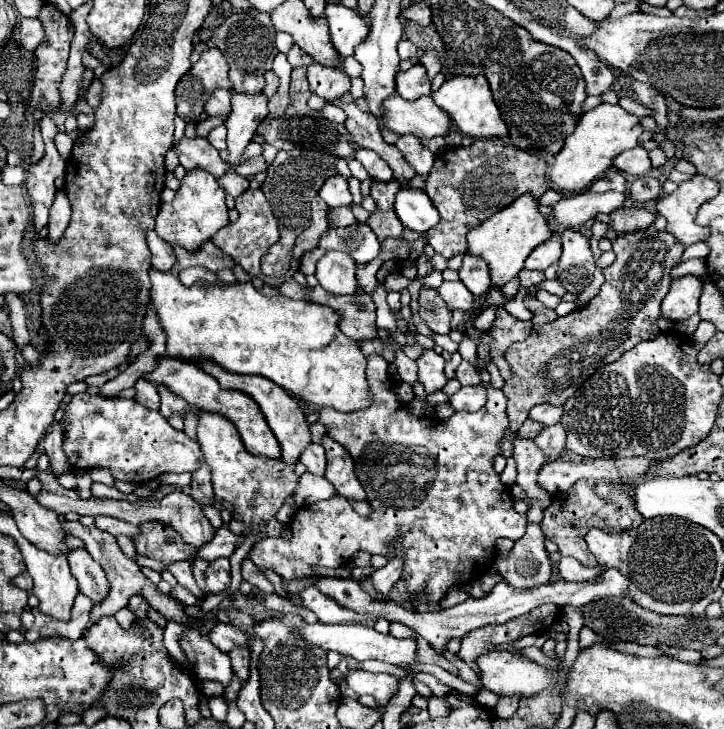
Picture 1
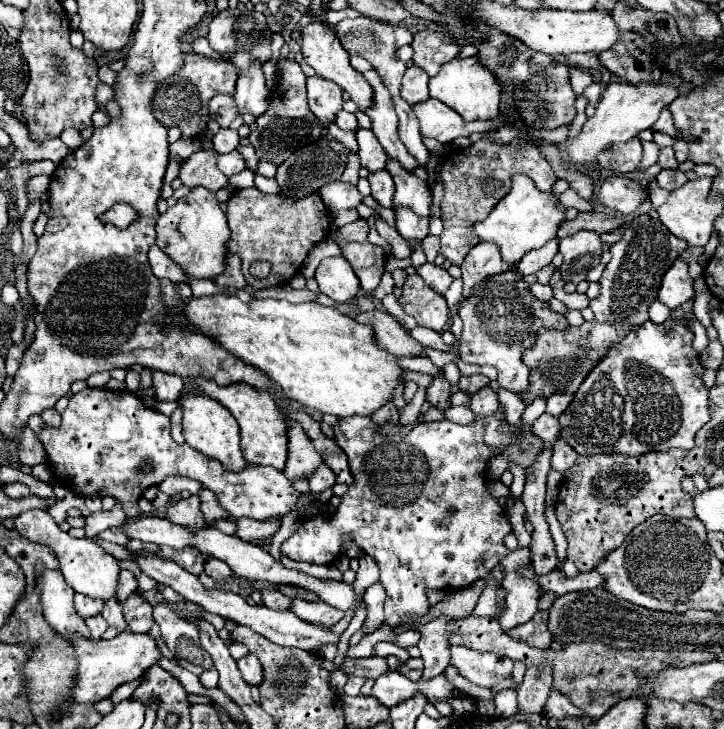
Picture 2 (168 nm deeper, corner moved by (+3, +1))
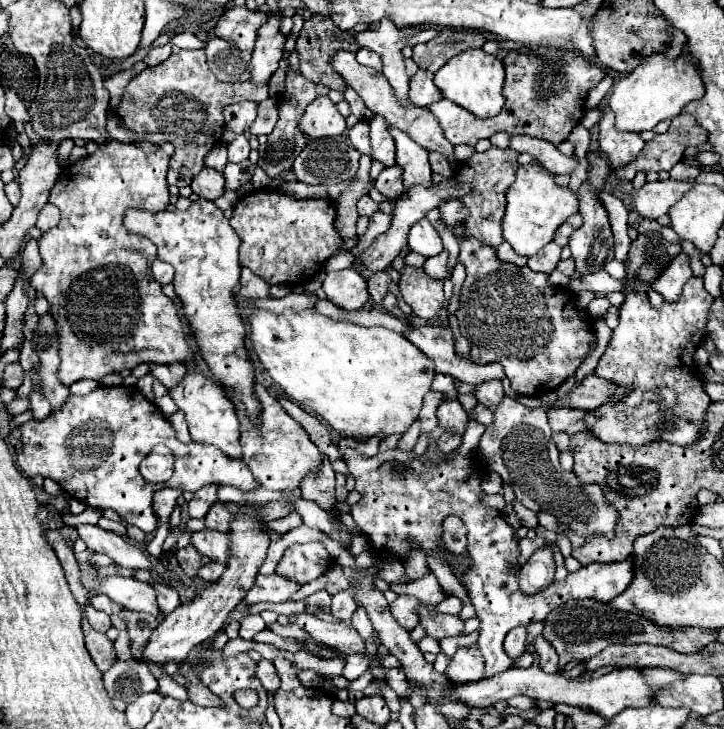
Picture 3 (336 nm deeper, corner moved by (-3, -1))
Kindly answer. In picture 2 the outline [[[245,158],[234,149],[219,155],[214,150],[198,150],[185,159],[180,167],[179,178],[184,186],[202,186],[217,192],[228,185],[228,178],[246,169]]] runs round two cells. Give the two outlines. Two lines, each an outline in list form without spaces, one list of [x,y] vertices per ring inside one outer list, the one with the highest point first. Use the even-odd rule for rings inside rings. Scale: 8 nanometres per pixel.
[[[198,150],[185,159],[180,167],[179,178],[184,186],[202,186],[217,192],[228,185],[227,176],[218,169],[218,153],[214,150]]]
[[[235,149],[228,154],[218,155],[217,163],[218,169],[227,177],[234,176],[247,168],[247,165],[245,165],[245,158],[243,158],[242,154]]]

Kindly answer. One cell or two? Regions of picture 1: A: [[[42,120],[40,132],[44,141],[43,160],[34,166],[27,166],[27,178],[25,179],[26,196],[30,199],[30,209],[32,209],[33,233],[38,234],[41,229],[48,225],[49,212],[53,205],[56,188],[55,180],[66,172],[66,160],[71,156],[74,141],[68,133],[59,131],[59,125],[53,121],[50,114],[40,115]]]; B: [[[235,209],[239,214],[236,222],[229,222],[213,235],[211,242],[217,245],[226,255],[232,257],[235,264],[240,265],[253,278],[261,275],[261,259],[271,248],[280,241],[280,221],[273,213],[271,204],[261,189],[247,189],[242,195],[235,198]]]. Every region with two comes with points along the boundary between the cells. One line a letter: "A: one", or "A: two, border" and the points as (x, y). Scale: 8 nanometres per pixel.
A: two, border (58, 130), (54, 134), (53, 144), (56, 150), (66, 159)
B: one

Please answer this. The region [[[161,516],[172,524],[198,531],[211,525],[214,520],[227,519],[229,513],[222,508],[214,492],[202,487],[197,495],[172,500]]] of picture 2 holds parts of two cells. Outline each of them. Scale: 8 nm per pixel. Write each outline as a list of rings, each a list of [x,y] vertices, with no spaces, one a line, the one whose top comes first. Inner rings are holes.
[[[202,487],[197,496],[201,502],[200,510],[208,525],[211,525],[214,520],[227,519],[229,517],[229,513],[222,508],[218,497],[211,490]]]
[[[192,495],[189,498],[175,498],[161,512],[161,516],[172,524],[198,531],[209,526],[200,510],[200,503],[197,495]]]

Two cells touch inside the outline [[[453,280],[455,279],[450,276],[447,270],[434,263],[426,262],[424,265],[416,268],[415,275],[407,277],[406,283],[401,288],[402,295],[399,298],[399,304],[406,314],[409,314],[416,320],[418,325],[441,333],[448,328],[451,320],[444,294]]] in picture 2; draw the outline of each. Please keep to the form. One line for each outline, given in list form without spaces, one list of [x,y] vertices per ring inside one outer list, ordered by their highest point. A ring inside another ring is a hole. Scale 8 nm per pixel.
[[[429,262],[417,267],[415,275],[420,275],[426,285],[440,295],[444,295],[452,281],[455,280],[447,270]]]
[[[420,275],[407,277],[401,289],[399,304],[418,325],[439,333],[448,328],[451,319],[444,295],[428,287]]]

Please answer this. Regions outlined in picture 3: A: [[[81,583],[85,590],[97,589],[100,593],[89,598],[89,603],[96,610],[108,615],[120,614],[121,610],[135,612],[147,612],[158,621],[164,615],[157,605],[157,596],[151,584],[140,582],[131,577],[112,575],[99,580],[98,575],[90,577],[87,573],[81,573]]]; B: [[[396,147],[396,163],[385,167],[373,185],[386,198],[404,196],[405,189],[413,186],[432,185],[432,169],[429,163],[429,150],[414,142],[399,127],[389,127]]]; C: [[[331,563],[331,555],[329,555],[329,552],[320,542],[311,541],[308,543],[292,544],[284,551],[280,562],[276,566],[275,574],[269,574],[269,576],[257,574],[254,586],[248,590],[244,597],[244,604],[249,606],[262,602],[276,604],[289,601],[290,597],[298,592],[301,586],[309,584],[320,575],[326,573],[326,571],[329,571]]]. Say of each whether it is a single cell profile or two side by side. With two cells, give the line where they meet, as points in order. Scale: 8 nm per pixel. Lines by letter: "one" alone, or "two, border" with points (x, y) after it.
A: two, border (100, 593), (105, 593), (123, 608)
B: two, border (396, 164), (400, 166), (402, 182), (405, 188)
C: two, border (275, 573), (294, 581), (300, 586)

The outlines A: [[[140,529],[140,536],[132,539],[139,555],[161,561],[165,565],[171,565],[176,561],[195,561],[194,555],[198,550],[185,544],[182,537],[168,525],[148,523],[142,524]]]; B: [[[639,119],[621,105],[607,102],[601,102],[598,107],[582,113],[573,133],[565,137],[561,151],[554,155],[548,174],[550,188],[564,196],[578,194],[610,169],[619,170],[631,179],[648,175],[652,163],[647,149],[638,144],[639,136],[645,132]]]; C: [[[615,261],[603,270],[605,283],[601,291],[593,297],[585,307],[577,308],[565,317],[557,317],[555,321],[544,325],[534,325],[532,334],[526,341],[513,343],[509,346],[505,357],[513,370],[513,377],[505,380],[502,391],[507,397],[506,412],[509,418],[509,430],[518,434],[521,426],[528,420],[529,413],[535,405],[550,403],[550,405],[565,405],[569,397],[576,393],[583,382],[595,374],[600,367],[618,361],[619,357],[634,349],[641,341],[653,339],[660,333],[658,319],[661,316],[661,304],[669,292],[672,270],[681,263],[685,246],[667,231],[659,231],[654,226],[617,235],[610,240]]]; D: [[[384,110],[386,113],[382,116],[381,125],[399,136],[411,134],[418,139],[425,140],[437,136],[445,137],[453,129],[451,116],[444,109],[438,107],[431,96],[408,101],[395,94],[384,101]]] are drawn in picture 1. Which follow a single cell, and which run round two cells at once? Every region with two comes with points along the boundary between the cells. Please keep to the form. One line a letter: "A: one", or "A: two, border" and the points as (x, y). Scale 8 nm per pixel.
A: one
B: two, border (638, 144), (621, 152), (612, 161), (611, 165), (613, 168)
C: one
D: one

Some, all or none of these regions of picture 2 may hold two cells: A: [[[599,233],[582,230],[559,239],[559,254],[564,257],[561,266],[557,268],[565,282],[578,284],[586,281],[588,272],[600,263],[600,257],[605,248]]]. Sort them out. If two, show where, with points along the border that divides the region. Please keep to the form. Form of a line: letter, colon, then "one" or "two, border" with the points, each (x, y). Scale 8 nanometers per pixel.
A: one

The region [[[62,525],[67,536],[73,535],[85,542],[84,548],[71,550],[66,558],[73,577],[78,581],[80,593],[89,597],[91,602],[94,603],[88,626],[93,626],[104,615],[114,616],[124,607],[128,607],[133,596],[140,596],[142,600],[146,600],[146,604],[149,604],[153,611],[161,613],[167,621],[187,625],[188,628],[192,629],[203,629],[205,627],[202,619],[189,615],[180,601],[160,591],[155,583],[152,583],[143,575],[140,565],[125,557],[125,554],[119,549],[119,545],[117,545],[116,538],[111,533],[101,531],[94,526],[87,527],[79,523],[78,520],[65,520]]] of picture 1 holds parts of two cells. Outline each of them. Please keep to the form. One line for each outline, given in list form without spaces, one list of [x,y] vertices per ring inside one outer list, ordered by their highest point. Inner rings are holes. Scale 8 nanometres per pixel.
[[[65,520],[62,522],[62,525],[67,536],[73,535],[74,537],[83,539],[83,542],[85,542],[84,548],[88,551],[89,555],[92,555],[93,560],[101,565],[103,571],[106,573],[107,579],[109,580],[109,596],[105,598],[101,605],[94,605],[90,614],[88,626],[93,626],[94,623],[104,615],[114,616],[124,607],[128,607],[129,601],[133,596],[140,596],[142,597],[142,600],[146,600],[146,604],[149,604],[149,607],[151,607],[153,611],[161,613],[167,621],[174,621],[179,625],[187,625],[188,628],[192,629],[203,629],[203,627],[205,627],[205,623],[202,619],[189,615],[180,601],[177,601],[175,598],[172,598],[172,596],[169,597],[167,593],[160,591],[155,583],[152,583],[145,575],[143,575],[140,565],[138,565],[136,561],[132,561],[125,557],[125,554],[119,549],[119,545],[117,545],[116,538],[113,537],[111,533],[101,531],[94,526],[87,527],[79,523],[78,520]]]
[[[85,548],[71,550],[66,558],[73,577],[78,581],[80,593],[89,597],[94,605],[101,605],[110,591],[109,580],[101,565]]]

